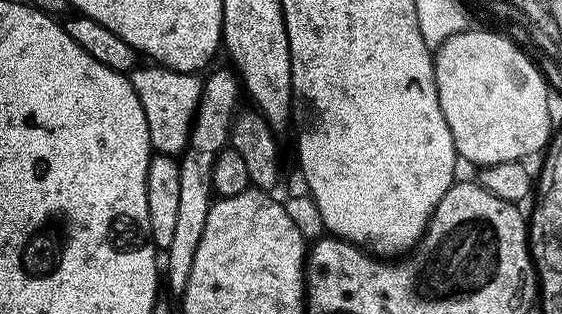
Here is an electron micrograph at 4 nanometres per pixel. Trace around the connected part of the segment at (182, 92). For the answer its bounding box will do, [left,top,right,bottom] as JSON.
[130,63,204,158]

